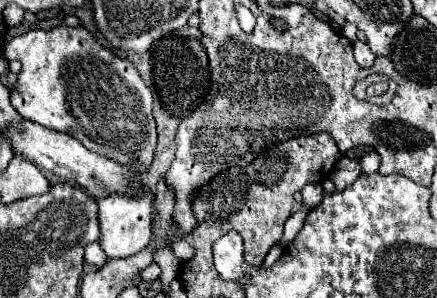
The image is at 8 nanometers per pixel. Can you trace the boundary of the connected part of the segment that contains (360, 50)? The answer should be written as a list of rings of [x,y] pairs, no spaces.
[[[360,40],[354,42],[354,58],[356,58],[356,62],[358,62],[362,68],[370,68],[370,66],[374,64],[374,60],[376,60],[376,56],[374,56],[372,50],[366,46],[366,42],[360,42]]]

